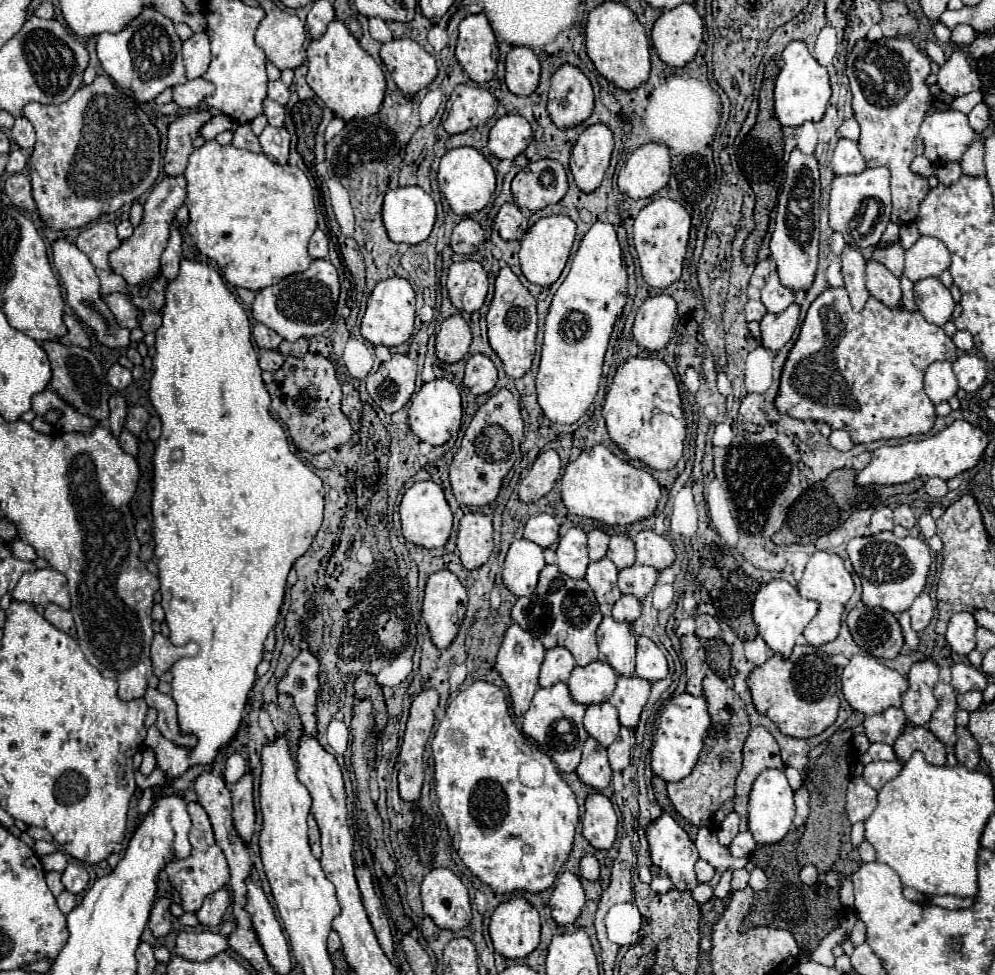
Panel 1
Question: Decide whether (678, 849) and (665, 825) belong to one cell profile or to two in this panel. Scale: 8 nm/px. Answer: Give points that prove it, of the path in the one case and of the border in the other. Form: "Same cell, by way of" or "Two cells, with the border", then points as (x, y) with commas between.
Same cell, by way of (669, 837)

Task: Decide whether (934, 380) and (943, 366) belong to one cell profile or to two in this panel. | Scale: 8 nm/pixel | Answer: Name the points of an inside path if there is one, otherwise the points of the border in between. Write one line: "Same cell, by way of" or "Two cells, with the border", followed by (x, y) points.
Same cell, by way of (942, 374)

